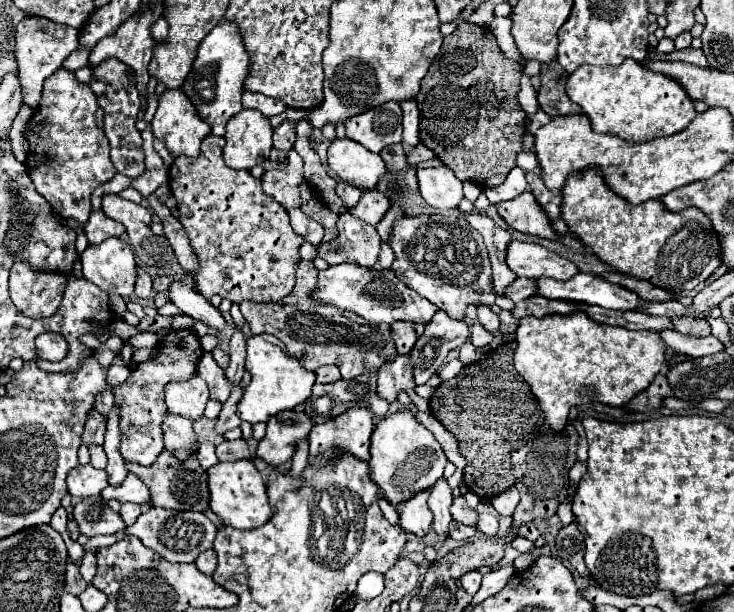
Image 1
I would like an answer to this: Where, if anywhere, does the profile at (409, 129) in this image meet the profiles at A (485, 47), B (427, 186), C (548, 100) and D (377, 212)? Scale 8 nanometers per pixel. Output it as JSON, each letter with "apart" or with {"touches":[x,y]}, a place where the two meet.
{"A":{"touches":[418,120]},"B":"apart","C":"apart","D":"apart"}

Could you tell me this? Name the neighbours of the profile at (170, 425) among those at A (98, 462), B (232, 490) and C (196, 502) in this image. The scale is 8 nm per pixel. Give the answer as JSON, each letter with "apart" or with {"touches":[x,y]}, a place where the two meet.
{"A":"apart","B":"apart","C":{"touches":[176,457]}}

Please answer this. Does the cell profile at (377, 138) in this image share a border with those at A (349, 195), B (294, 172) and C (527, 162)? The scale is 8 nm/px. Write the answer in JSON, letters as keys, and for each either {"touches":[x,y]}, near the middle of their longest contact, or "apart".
{"A":"apart","B":"apart","C":"apart"}

